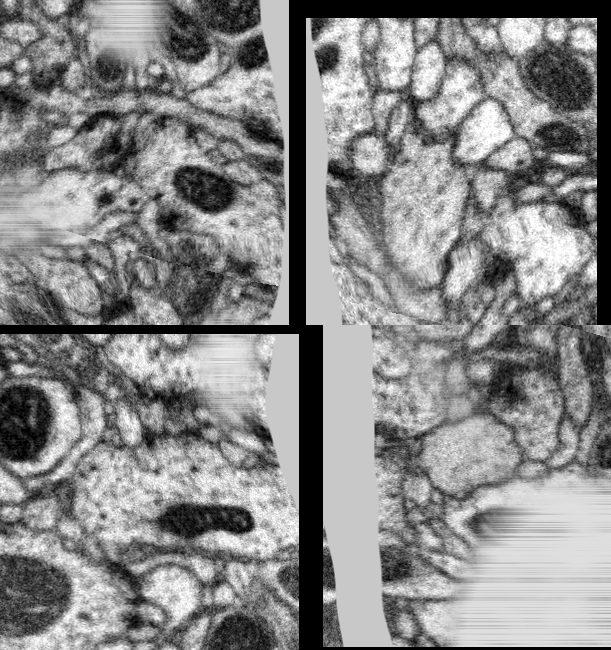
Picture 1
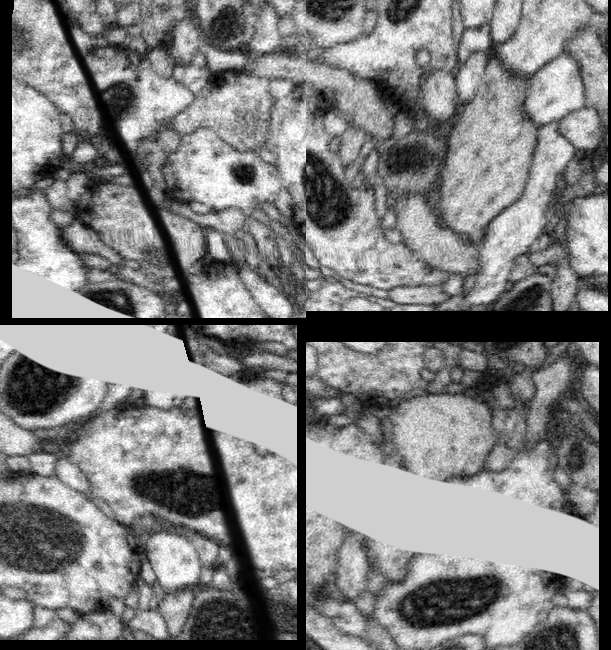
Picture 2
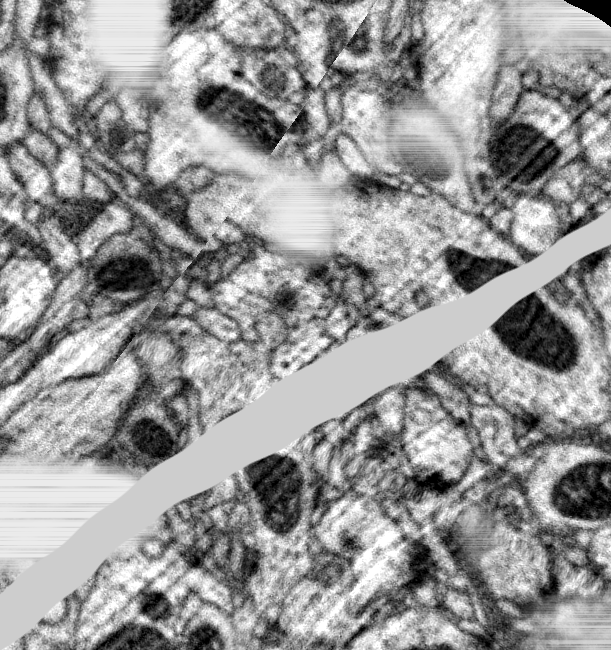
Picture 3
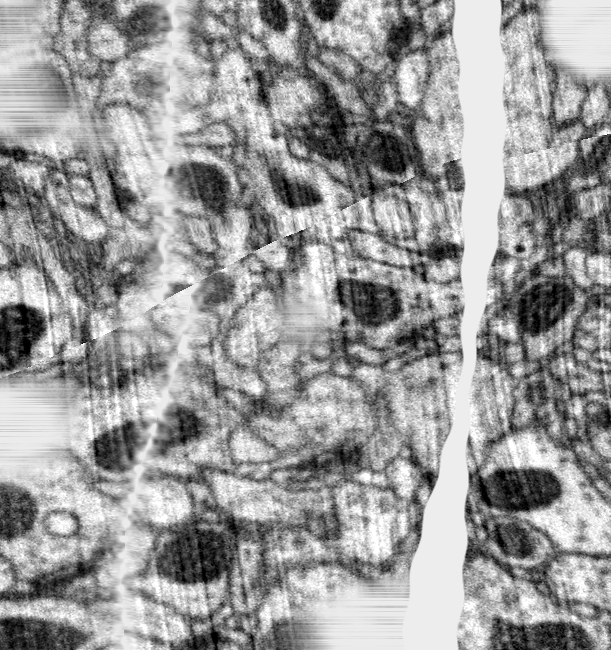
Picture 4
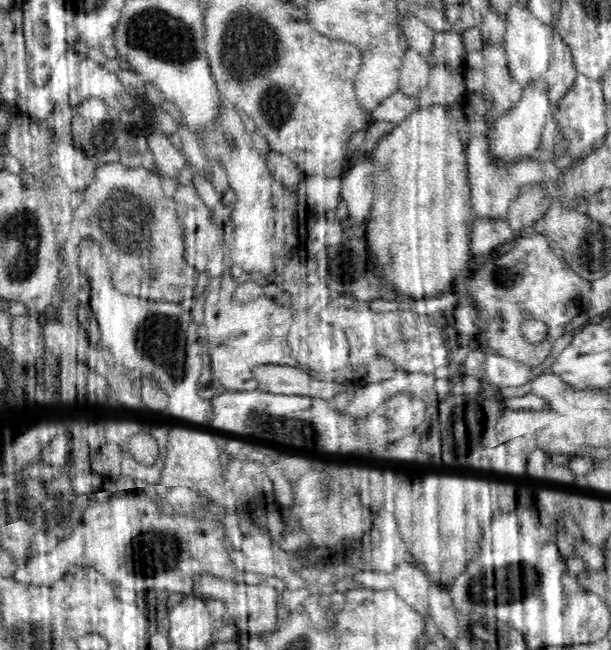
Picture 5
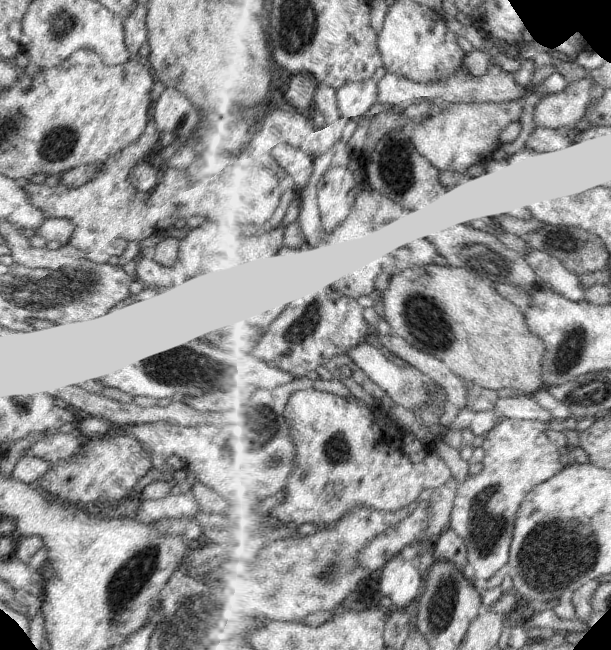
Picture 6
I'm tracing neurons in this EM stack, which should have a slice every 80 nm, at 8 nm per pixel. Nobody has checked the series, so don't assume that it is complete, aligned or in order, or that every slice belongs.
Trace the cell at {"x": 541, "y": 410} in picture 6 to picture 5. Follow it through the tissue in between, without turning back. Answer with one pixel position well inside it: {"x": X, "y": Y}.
{"x": 412, "y": 584}

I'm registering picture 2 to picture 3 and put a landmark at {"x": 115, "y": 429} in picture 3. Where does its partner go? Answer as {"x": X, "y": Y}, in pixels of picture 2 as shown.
{"x": 452, "y": 149}

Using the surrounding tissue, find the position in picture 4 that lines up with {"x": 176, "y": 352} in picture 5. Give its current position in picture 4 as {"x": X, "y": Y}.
{"x": 226, "y": 207}

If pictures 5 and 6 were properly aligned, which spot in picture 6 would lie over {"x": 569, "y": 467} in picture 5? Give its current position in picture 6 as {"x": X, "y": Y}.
{"x": 483, "y": 166}

